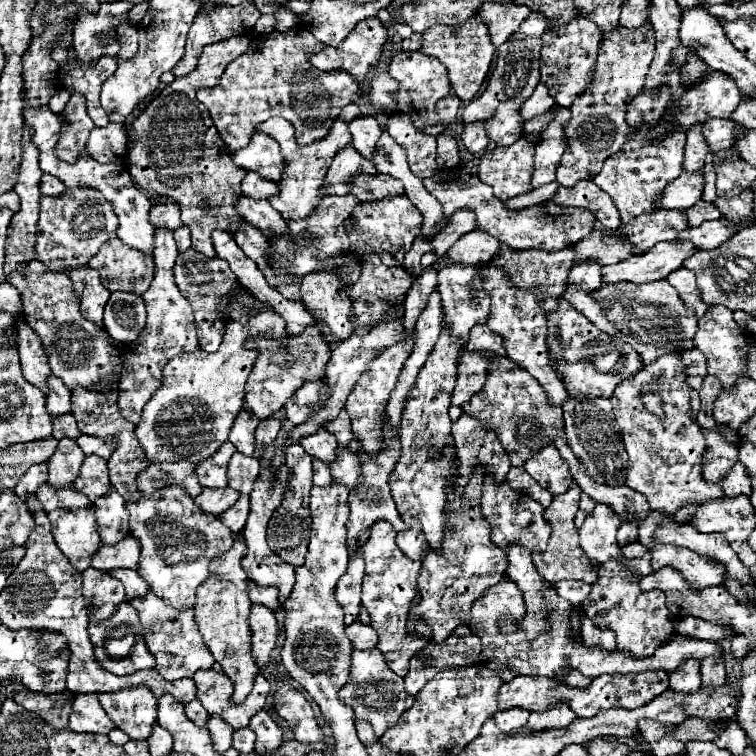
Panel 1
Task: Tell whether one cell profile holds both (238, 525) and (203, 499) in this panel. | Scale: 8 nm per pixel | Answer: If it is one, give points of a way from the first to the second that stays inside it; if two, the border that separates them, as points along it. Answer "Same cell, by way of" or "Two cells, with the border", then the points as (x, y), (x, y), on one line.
Two cells, with the border (219, 516), (224, 511), (226, 511), (226, 509), (229, 509), (230, 507), (234, 506), (234, 503), (236, 503), (236, 501), (240, 498), (240, 494)

